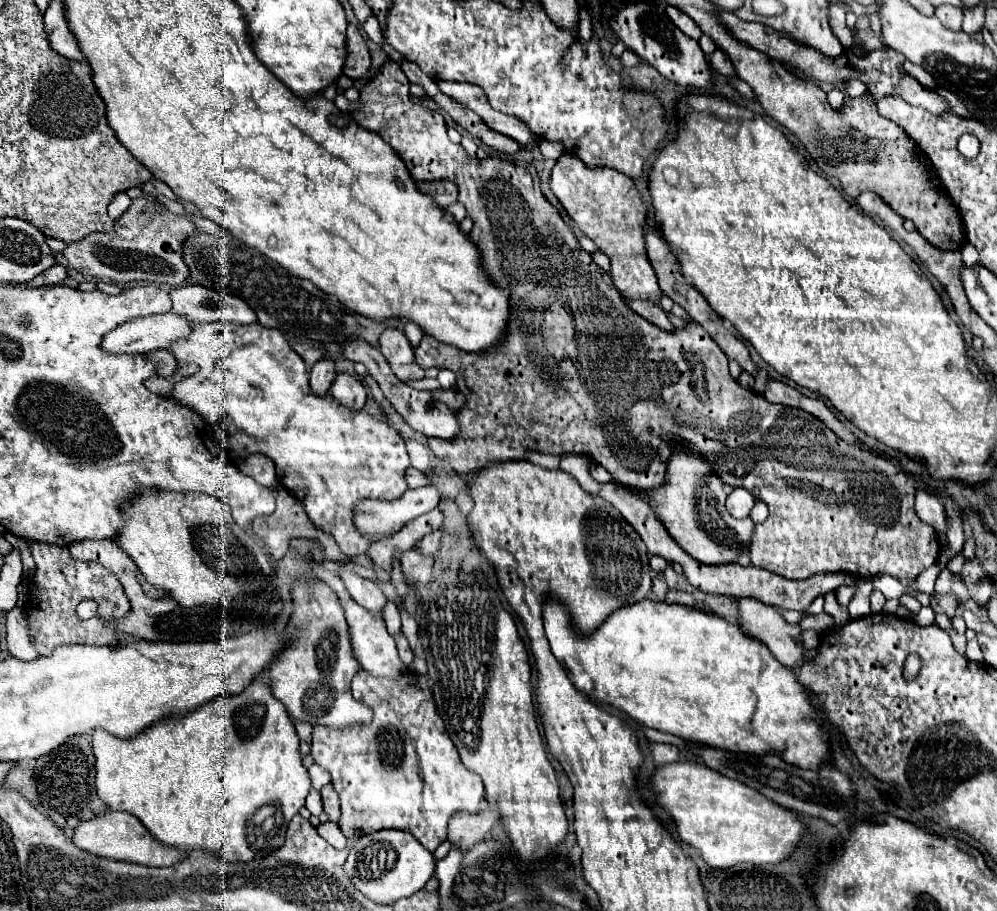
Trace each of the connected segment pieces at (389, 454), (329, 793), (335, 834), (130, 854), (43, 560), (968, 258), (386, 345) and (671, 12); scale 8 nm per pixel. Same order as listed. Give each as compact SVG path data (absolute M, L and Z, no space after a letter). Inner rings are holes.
M211 322L193 324L191 334L183 340L169 344L167 348L177 364L195 364L199 370L191 376L181 376L171 396L177 404L191 408L211 426L225 424L229 434L229 450L245 454L265 454L273 460L279 482L305 506L307 516L325 534L331 534L337 546L347 556L357 556L371 544L365 536L355 530L351 508L361 498L399 498L407 484L403 480L409 468L409 456L397 430L385 420L377 420L365 412L349 412L337 406L331 396L315 396L309 388L309 370L297 352L289 346L279 330L263 328L261 324L233 324L233 322Z
M325 786L325 788L321 790L321 798L323 798L323 810L325 810L325 814L329 816L329 820L339 822L341 806L339 806L339 798L337 798L337 794L333 792L333 788L331 788L331 786Z
M327 820L327 822L319 824L317 832L319 832L319 836L323 836L333 848L345 848L345 844L347 844L347 838L343 836L339 824L335 824L335 822L329 822L329 820Z
M105 812L103 816L95 816L95 820L79 824L73 832L73 844L79 850L91 852L95 856L103 856L109 860L123 860L129 864L143 864L151 868L171 866L185 858L183 852L175 848L167 848L157 840L153 840L151 834L145 830L145 826L133 814L127 812Z
M31 542L31 556L35 560L35 574L31 592L31 610L29 624L31 636L35 638L35 648L41 656L49 656L57 646L71 646L71 644L91 644L91 646L105 646L117 644L117 634L109 630L107 622L123 618L129 612L129 600L123 592L121 582L113 576L105 566L95 562L81 562L73 560L69 548L45 544L45 542ZM83 600L95 600L99 604L99 616L91 620L79 620L75 608Z
M970 243L965 244L965 246L963 246L963 248L961 248L960 251L962 254L964 264L967 264L968 266L981 264L979 253L972 244Z
M387 328L379 336L379 350L387 358L393 374L399 380L407 382L407 380L419 380L425 376L423 368L419 368L413 358L413 348L407 342L407 336L401 330Z
M667 6L665 12L667 12L667 16L673 20L673 24L675 24L681 32L685 32L685 34L687 34L689 38L693 38L693 40L699 40L701 30L699 30L699 26L697 26L687 14L683 14L681 10L677 10L675 6Z

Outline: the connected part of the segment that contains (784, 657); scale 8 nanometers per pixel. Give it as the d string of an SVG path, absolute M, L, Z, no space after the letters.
M741 598L741 600L735 600L737 602L737 608L739 608L739 618L737 618L737 626L743 630L743 634L747 636L753 636L755 640L759 640L761 644L765 644L773 656L787 668L795 668L803 662L803 646L801 646L801 628L799 624L789 624L777 608L773 606L767 606L759 600L753 600L753 598Z

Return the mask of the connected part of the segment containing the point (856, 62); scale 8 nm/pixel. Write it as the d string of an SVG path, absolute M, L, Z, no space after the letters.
M717 8L717 14L719 14L721 22L733 32L735 38L739 38L741 42L745 42L745 44L761 50L763 54L771 56L773 60L779 60L781 64L803 72L805 76L809 76L813 80L819 80L819 82L829 84L829 86L835 86L835 88L841 86L841 84L847 84L851 80L861 80L869 88L869 92L871 92L871 96L875 100L881 100L883 96L899 96L901 100L909 102L911 106L921 106L921 108L929 110L931 114L951 112L951 106L949 106L949 102L945 98L941 98L935 90L923 88L913 76L909 76L905 72L905 68L903 68L905 58L899 52L895 52L895 50L883 48L883 50L873 50L873 52L867 52L867 54L857 54L853 50L845 50L835 60L827 60L827 56L823 56L815 48L805 46L805 44L799 44L799 42L791 40L789 36L783 36L783 34L779 34L777 30L773 30L773 28L769 28L765 24L739 20L733 12L727 12L723 8Z

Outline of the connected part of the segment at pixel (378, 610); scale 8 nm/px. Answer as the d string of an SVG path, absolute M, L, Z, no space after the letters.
M343 572L341 574L341 580L343 580L345 588L349 590L351 598L359 606L363 606L365 610L369 610L373 616L383 616L387 598L381 592L381 588L377 588L375 582L367 580L367 578L361 578L361 576L353 574L353 572Z

